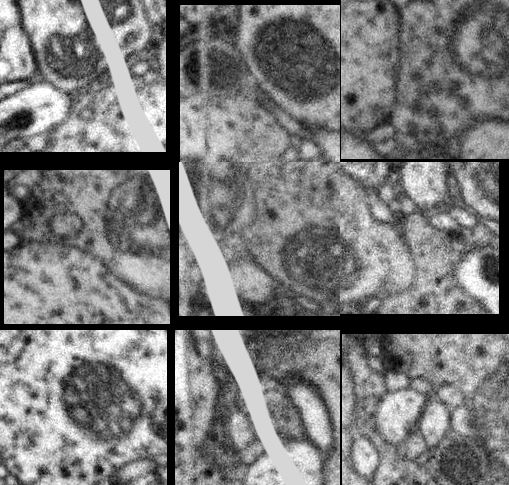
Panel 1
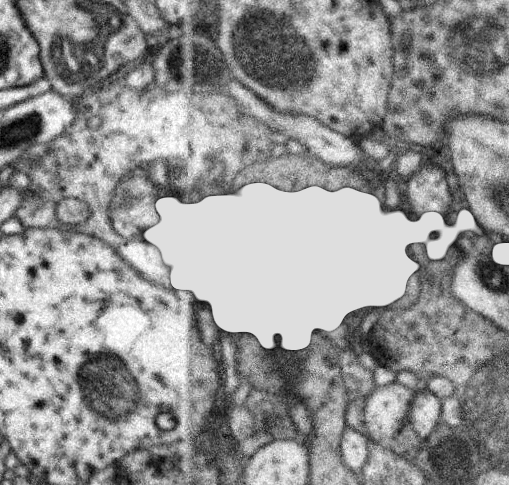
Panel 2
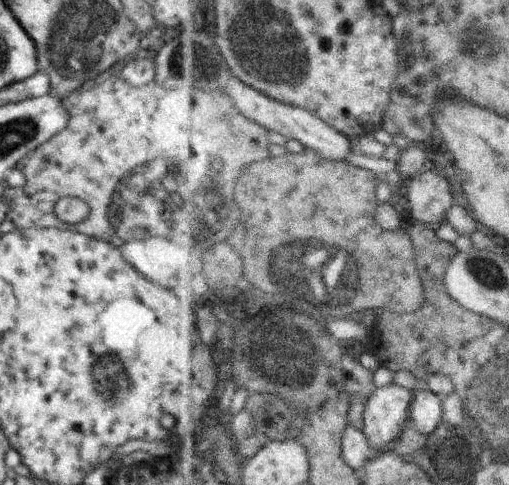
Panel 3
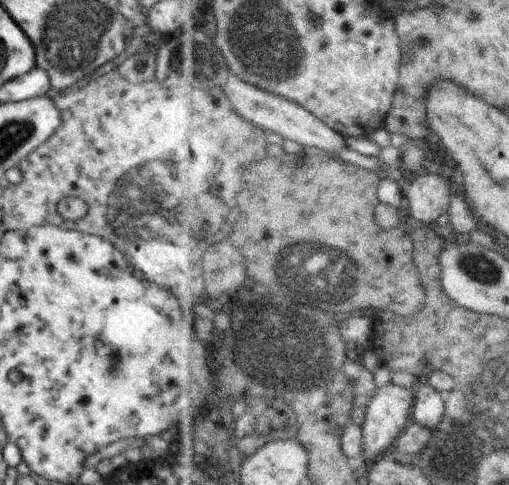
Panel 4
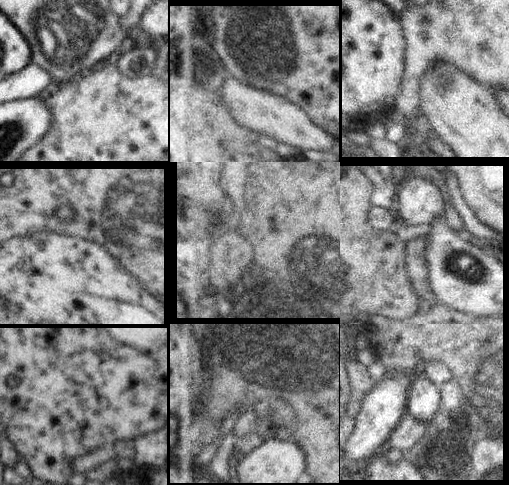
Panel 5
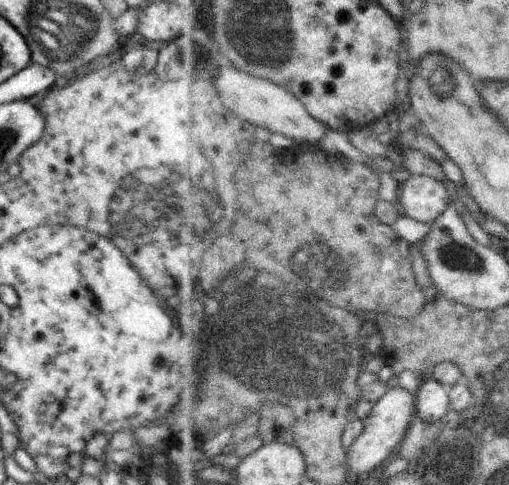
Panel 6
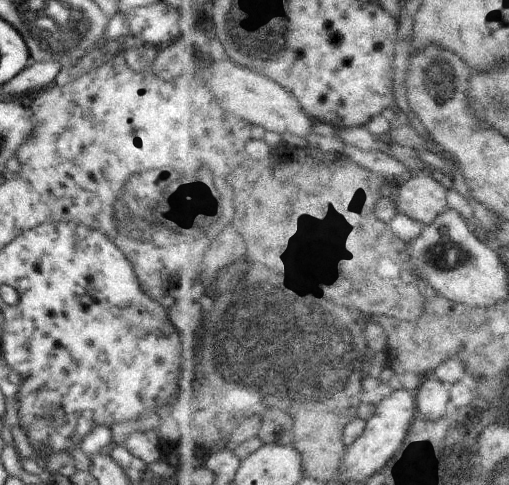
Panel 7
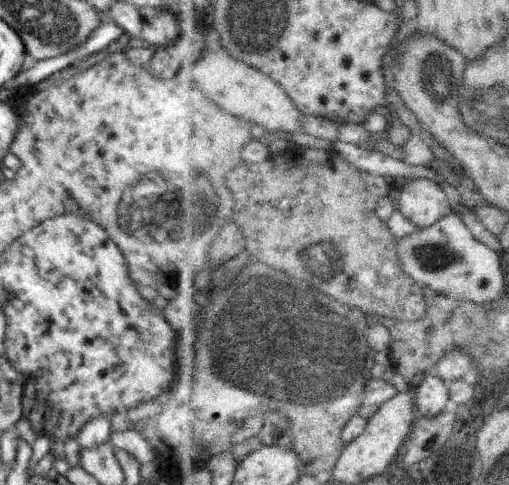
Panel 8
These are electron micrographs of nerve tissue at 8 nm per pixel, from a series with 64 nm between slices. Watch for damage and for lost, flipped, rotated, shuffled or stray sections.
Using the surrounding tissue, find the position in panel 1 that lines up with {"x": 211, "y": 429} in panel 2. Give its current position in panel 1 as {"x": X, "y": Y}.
{"x": 211, "y": 437}

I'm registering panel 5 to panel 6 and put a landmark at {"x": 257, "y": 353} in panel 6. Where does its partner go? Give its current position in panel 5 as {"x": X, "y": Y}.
{"x": 256, "y": 351}

